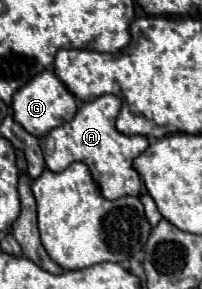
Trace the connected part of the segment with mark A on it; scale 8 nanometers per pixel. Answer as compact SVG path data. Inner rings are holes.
M102 95L94 101L86 101L78 107L78 113L72 121L64 123L62 127L52 129L44 137L44 149L50 147L48 153L44 153L46 167L50 171L64 171L70 163L82 161L90 169L94 181L100 187L100 193L114 201L124 195L140 195L142 181L140 175L134 171L132 161L146 151L148 139L142 135L122 135L116 131L116 117L120 113L122 101L116 95Z

